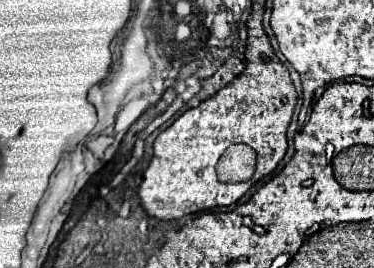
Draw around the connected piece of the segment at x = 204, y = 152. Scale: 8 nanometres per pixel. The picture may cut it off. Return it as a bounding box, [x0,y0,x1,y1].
[139,35,295,221]

